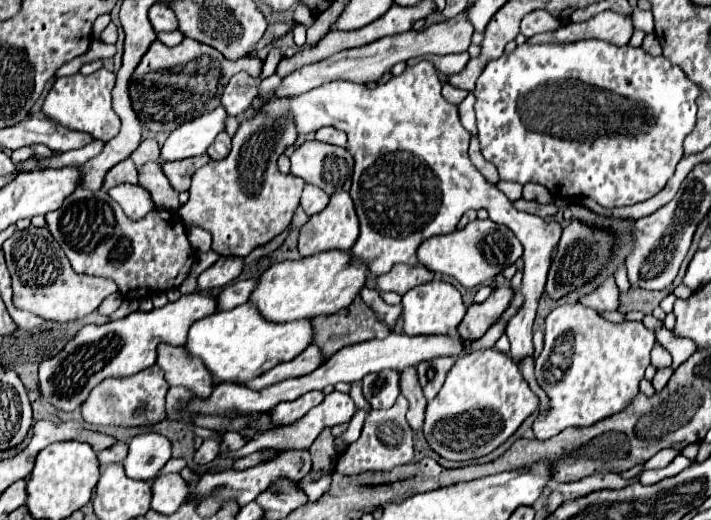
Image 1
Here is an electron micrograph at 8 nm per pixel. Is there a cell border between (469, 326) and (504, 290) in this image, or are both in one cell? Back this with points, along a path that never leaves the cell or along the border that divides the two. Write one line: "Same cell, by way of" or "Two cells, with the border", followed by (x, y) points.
Same cell, by way of (488, 310)

